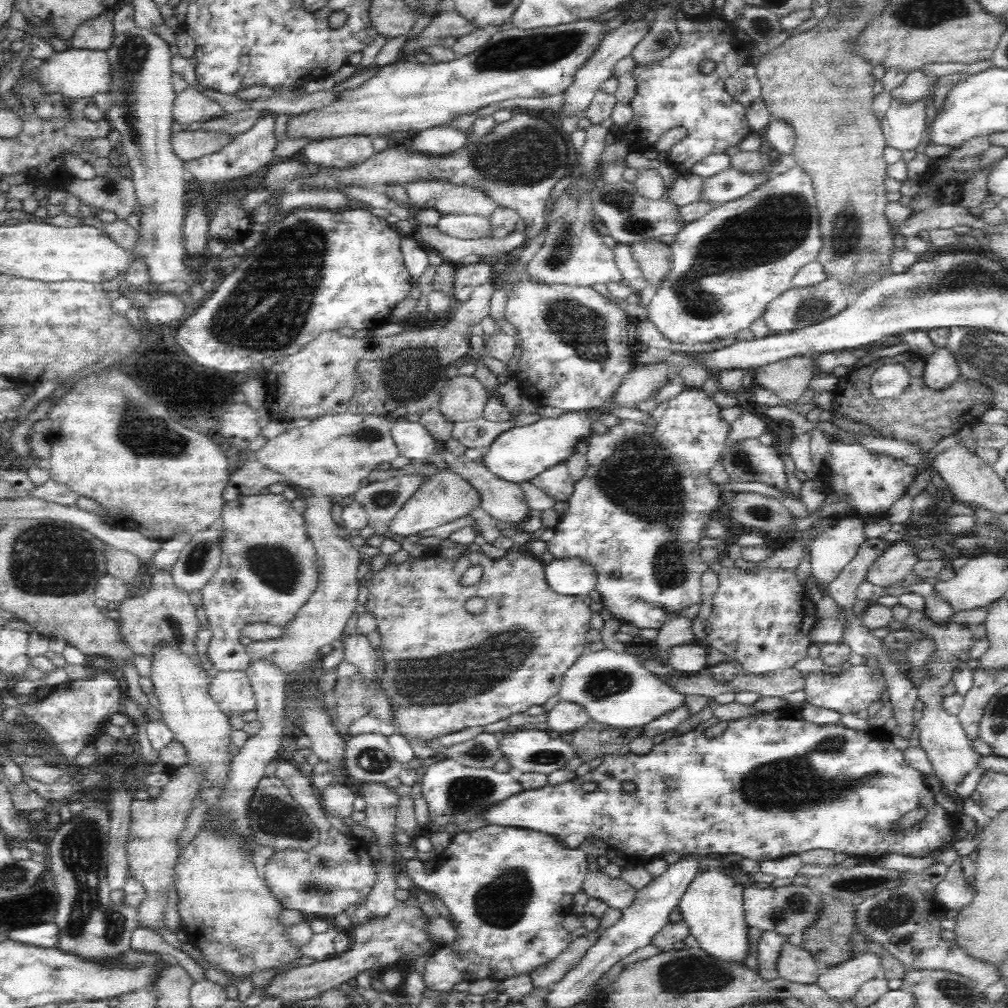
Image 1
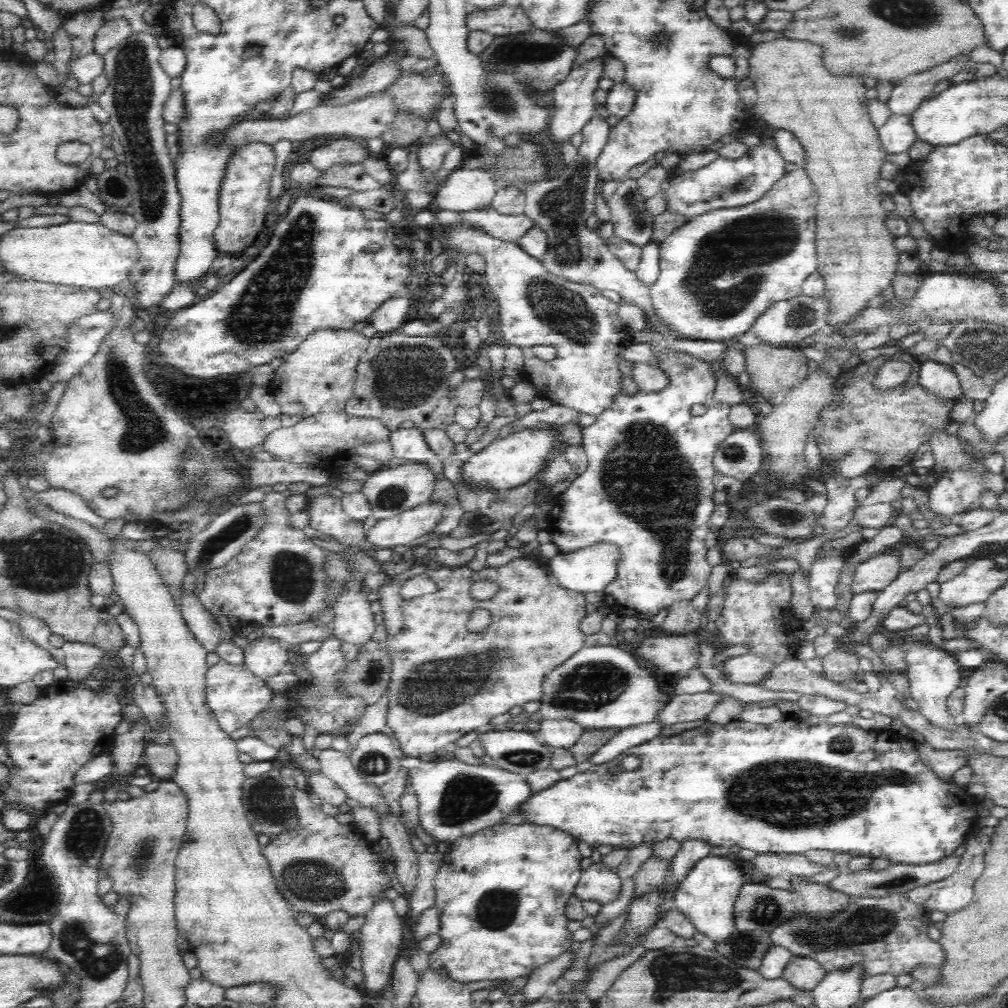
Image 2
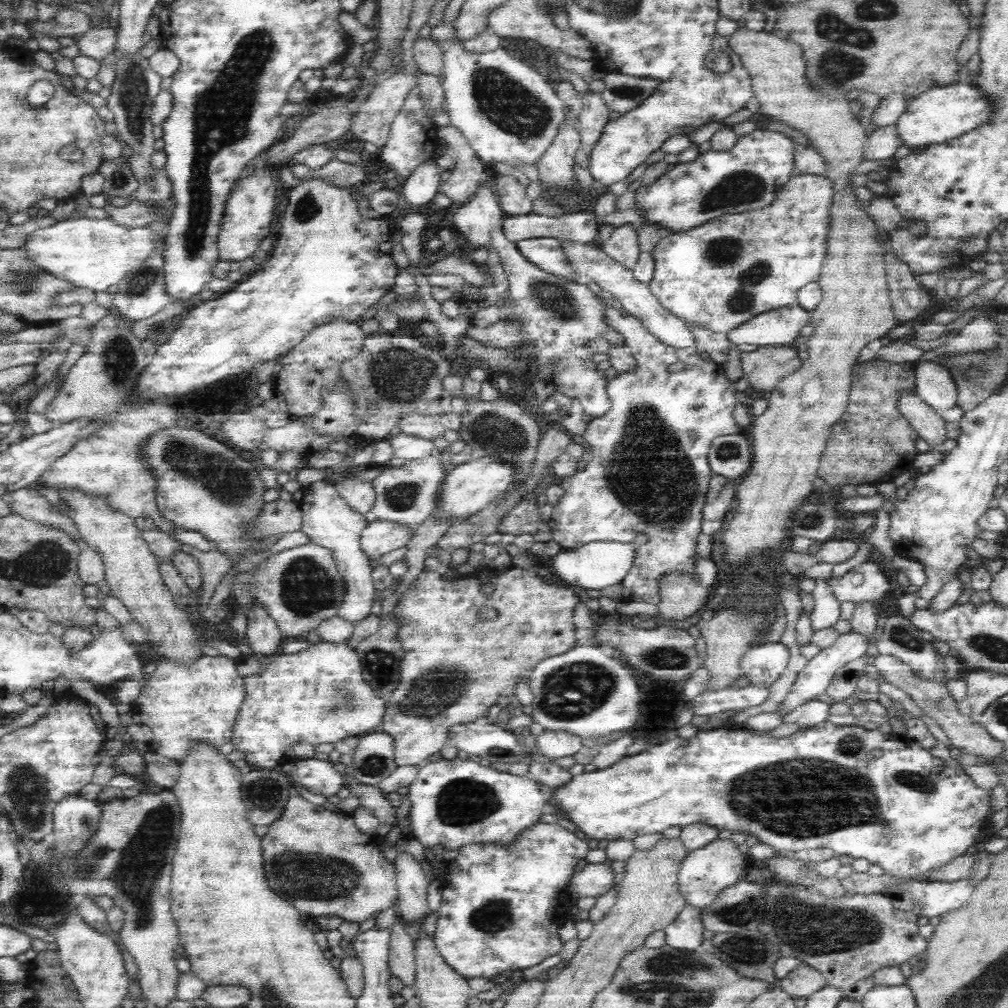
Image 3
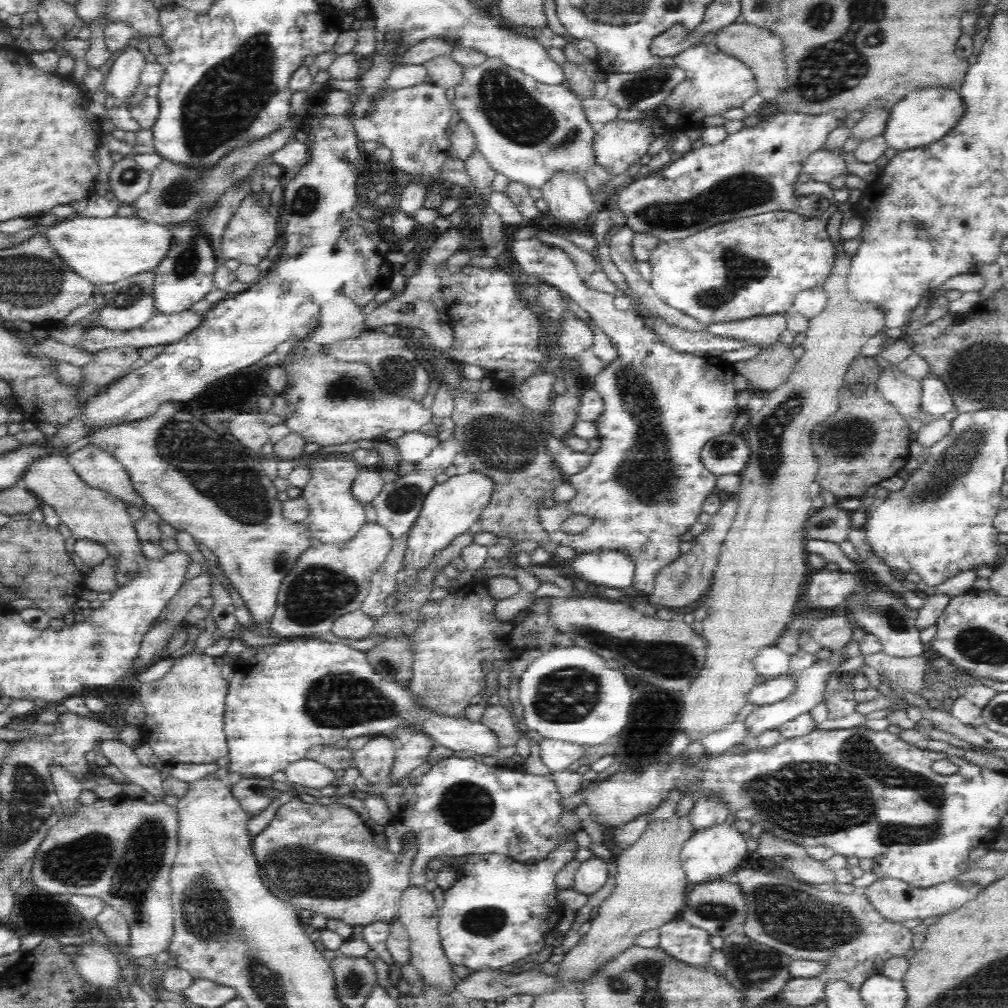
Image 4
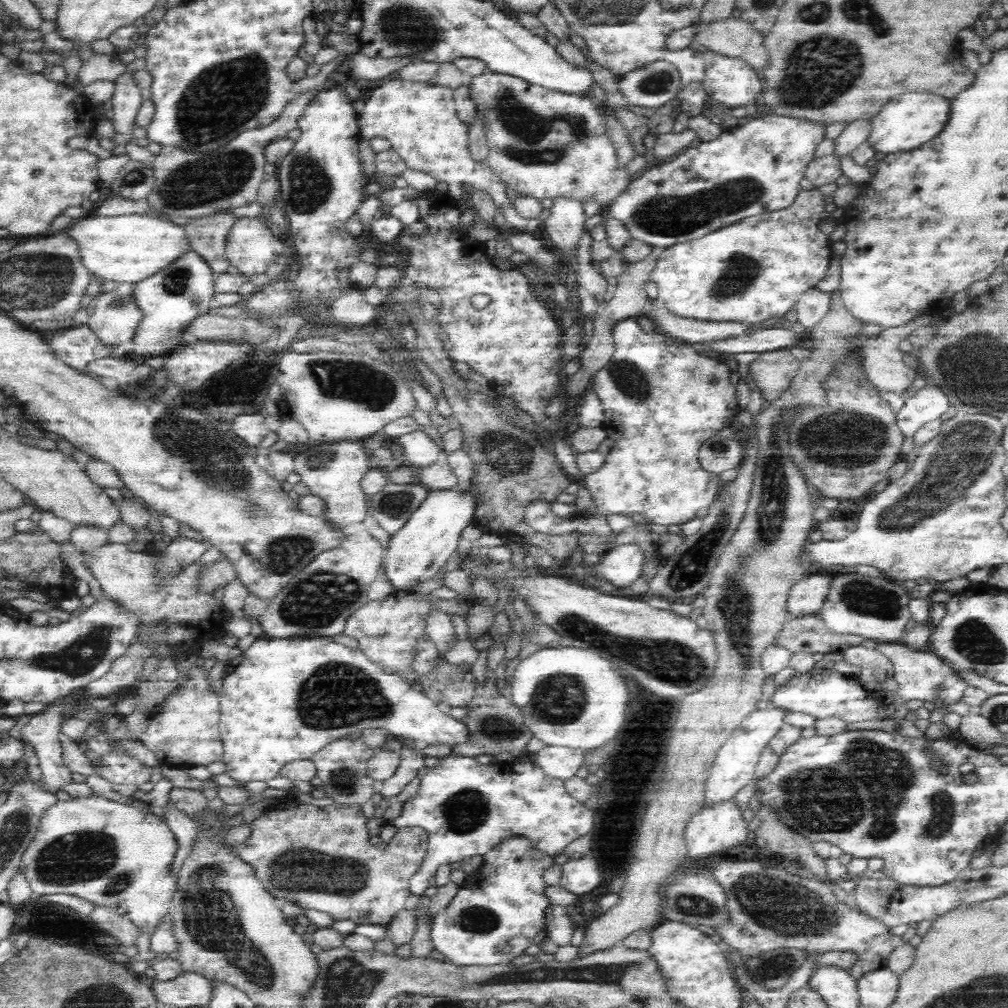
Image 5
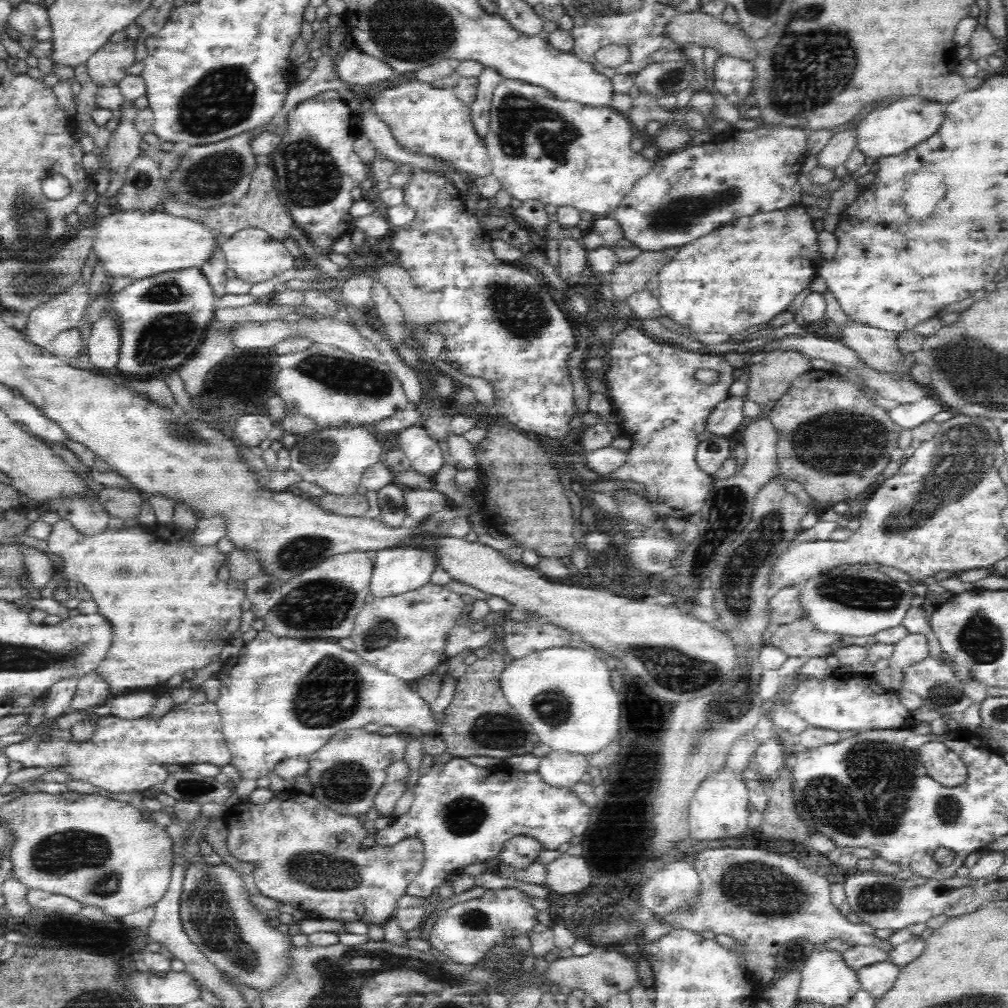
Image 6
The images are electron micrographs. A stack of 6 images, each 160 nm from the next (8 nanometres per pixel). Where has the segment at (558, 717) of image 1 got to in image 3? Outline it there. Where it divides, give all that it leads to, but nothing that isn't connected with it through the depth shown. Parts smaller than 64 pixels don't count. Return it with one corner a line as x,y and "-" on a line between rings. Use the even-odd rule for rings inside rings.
542,732
536,738
536,748
543,756
550,759
573,757
572,754
579,752
580,744
583,744
582,737
574,736
570,732

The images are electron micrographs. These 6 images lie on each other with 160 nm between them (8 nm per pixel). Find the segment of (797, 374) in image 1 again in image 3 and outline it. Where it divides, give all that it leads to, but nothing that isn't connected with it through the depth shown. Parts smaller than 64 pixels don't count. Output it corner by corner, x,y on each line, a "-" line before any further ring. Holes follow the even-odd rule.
759,347
740,353
742,371
748,376
749,386
772,392
778,383
802,368
796,347

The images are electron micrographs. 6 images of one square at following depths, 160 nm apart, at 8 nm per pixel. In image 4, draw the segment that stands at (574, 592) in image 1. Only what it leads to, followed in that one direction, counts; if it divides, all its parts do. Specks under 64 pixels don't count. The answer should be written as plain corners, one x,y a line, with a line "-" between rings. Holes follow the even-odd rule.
608,550
584,552
571,558
570,570
574,578
606,586
606,588
628,588
634,576
634,563
624,552

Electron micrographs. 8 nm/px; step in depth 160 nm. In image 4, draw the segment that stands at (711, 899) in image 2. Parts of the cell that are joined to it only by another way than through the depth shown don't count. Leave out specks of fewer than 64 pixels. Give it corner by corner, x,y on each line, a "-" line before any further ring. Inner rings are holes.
726,822
711,825
710,828
700,829
693,833
681,853
682,868
685,869
688,884
691,886
722,879
731,872
736,872
742,860
748,855
746,854
746,840
742,838
742,835
734,826

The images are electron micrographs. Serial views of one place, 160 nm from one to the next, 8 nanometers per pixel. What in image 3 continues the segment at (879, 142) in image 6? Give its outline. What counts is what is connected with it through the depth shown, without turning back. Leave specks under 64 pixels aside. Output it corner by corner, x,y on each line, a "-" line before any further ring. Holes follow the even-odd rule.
954,82
945,87
931,88
910,99
905,111
899,116
896,127
904,145
925,149
930,145
942,144
962,136
979,125
985,125
994,112
991,99
982,91
970,83

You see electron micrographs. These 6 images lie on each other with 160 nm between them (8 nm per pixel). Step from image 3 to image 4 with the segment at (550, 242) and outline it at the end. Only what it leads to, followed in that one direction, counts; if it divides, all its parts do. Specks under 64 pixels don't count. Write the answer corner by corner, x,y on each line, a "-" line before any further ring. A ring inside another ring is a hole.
537,238
518,240
509,246
511,256
524,273
538,277
565,293
590,314
592,324
611,340
619,354
618,360
598,374
593,384
594,390
599,392
605,404
603,413
595,420
598,430
596,438
600,440
600,447
591,455
590,464
582,472
566,478
576,490
574,497
569,502
560,502
552,508
540,510
539,522
553,544
570,546
580,553
606,548
626,553
634,563
632,586
636,590
644,590
644,594
650,594
654,590
658,571
682,556
682,535
698,522
708,494
716,487
717,476
704,466
701,450
711,438
732,433
736,428
736,416
742,410
736,405
734,364
715,354
710,358
700,358
694,354
676,352
663,345
656,333
646,327
644,319
634,310
618,310
614,306
614,294
588,287
564,250
-
576,514
590,516
594,522
578,534
563,532
562,522

